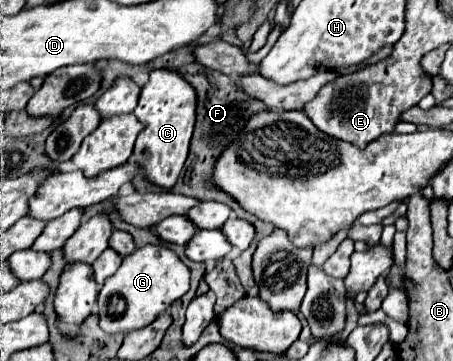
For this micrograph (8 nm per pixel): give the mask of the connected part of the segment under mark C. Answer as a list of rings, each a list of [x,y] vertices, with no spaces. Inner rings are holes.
[[[155,69],[149,73],[149,81],[141,89],[139,103],[133,111],[135,117],[145,123],[145,129],[139,133],[131,157],[143,169],[143,175],[149,183],[163,189],[171,189],[177,183],[189,151],[189,141],[195,125],[195,105],[195,89],[175,71]],[[143,153],[149,153],[149,159],[143,161]]]

